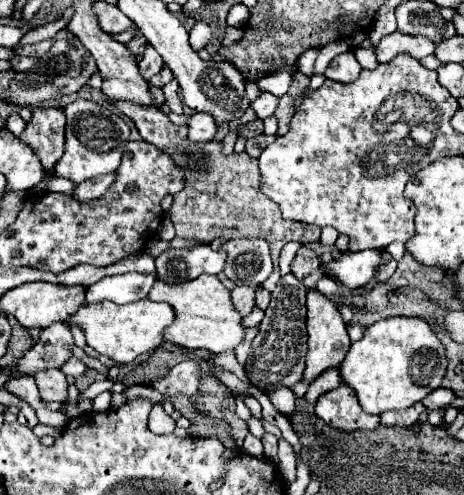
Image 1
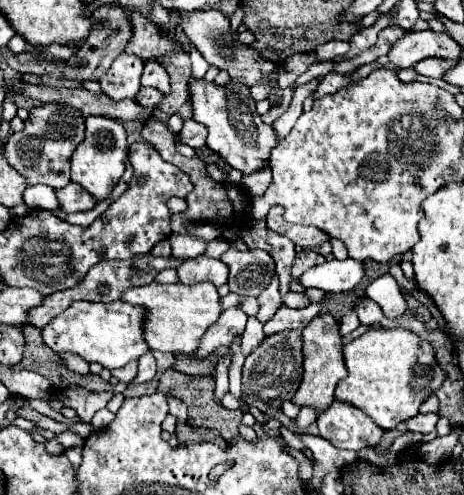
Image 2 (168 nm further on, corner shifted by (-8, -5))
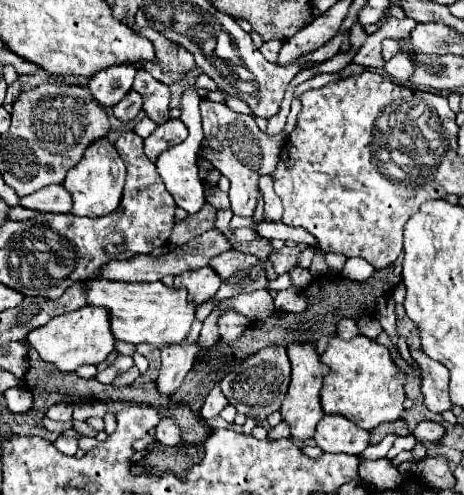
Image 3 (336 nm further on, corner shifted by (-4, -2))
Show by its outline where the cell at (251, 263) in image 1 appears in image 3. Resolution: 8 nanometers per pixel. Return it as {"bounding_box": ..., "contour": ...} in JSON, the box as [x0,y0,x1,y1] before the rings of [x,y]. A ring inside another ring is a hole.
{"bounding_box":[210,250,268,300],"contour":[[[238,250],[212,258],[210,268],[222,280],[222,286],[216,294],[218,300],[260,290],[268,282],[264,276],[264,262],[250,254],[242,254]]]}

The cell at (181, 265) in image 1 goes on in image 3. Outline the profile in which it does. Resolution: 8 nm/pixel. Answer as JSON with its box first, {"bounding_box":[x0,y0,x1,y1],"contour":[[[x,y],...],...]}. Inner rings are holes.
{"bounding_box":[174,266,220,306],"contour":[[[210,266],[204,270],[196,270],[192,274],[180,274],[174,278],[174,288],[186,288],[188,290],[188,302],[200,306],[208,300],[212,300],[220,288],[220,278],[216,276]]]}

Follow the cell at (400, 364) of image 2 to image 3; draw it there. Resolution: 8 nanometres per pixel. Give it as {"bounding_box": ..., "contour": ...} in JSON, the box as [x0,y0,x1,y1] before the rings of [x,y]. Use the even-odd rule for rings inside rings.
{"bounding_box":[320,336,404,430],"contour":[[[334,336],[328,342],[320,362],[330,368],[322,380],[320,404],[324,414],[340,414],[364,430],[372,430],[382,422],[394,422],[404,412],[404,374],[396,368],[388,348],[366,338],[356,336],[342,340]]]}

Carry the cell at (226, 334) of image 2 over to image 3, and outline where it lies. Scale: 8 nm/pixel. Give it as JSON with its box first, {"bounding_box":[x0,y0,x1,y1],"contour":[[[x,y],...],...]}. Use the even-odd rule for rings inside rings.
{"bounding_box":[156,344,202,396],"contour":[[[172,344],[162,350],[162,368],[156,380],[156,388],[160,394],[172,396],[180,388],[180,384],[184,382],[184,376],[192,368],[196,354],[200,350],[202,348],[196,344],[190,344],[190,346]]]}

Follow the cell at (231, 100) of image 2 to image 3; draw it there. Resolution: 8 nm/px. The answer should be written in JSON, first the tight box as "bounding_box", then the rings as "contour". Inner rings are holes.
{"bounding_box":[200,100,286,216],"contour":[[[202,100],[200,104],[202,112],[202,126],[204,134],[214,134],[220,138],[220,144],[224,150],[220,154],[206,154],[212,166],[216,166],[222,176],[230,180],[230,202],[232,212],[238,216],[254,216],[256,204],[258,204],[258,178],[264,174],[272,174],[276,170],[276,164],[280,160],[280,152],[286,140],[286,134],[278,136],[266,136],[266,132],[260,132],[254,116],[250,114],[236,114],[226,104],[214,104],[210,100]]]}

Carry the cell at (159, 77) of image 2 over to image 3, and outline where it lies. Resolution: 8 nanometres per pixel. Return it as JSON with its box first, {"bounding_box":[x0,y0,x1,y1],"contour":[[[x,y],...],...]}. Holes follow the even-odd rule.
{"bounding_box":[132,68,170,124],"contour":[[[144,68],[138,70],[132,90],[138,92],[144,100],[144,114],[156,124],[164,124],[170,120],[170,88],[162,82],[156,82]]]}

